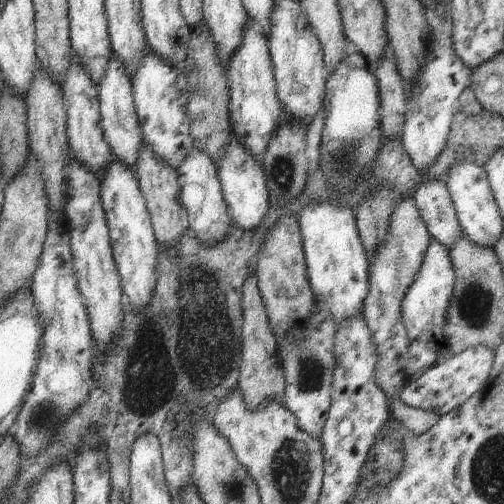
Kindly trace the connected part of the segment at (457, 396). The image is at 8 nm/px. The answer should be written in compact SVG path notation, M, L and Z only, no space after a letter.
M476 346L468 348L459 354L451 355L449 363L434 368L430 372L421 373L420 377L407 382L398 394L398 399L405 406L435 411L439 416L447 414L450 410L461 406L481 385L489 378L489 369L492 363L492 353L487 347Z

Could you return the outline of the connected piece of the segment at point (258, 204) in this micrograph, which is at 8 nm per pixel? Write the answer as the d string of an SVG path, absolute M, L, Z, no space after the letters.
M234 136L228 141L217 166L221 190L224 191L224 201L228 203L233 222L236 222L242 231L253 231L261 224L270 205L259 158L252 157Z

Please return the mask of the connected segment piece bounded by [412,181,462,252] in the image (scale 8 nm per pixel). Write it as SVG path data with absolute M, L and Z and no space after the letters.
M429 181L420 183L415 188L412 199L430 238L444 246L448 252L462 230L446 186L440 181Z

